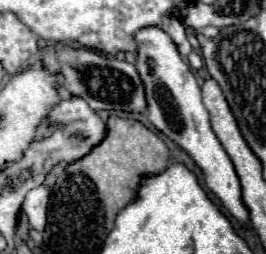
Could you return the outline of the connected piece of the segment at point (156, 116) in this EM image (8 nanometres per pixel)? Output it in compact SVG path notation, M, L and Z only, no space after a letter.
M148 27L138 31L138 73L142 77L142 83L146 87L146 99L148 99L148 121L164 133L168 139L172 139L180 149L184 149L192 161L200 167L206 187L220 199L220 203L228 209L228 213L244 227L248 225L248 209L242 201L242 187L240 179L234 171L234 165L226 151L222 149L220 141L216 139L212 127L210 127L210 115L206 113L206 107L202 105L200 85L188 67L188 63L182 61L176 43L170 39L168 33L164 33L158 27Z

